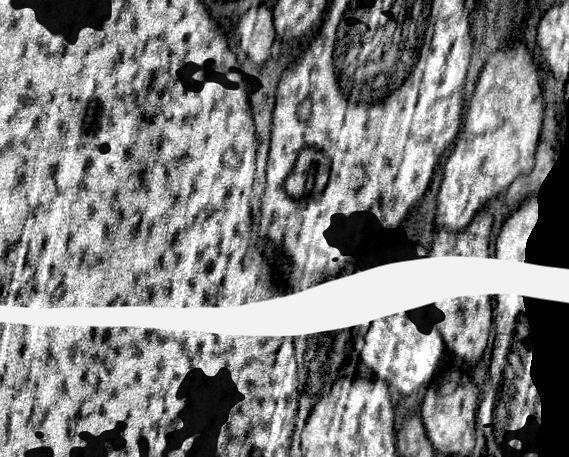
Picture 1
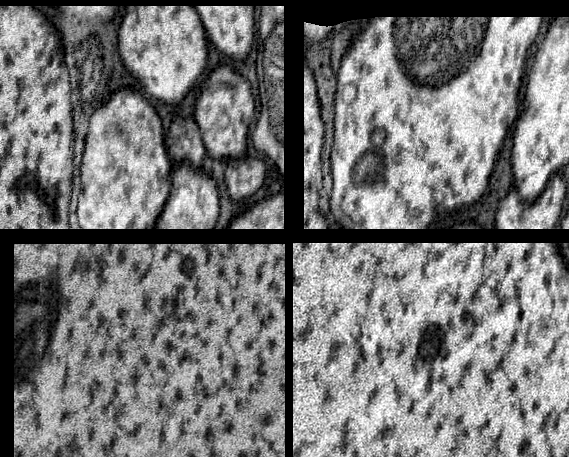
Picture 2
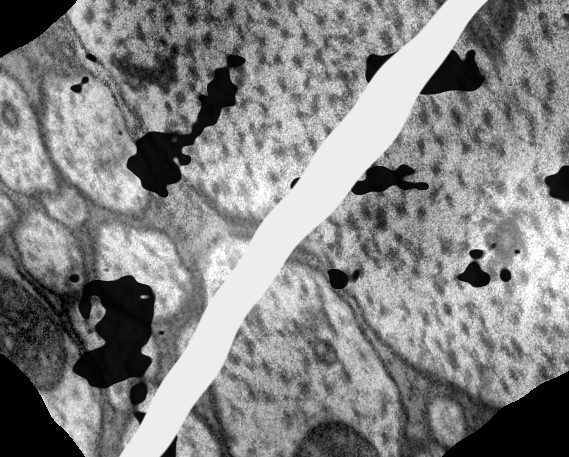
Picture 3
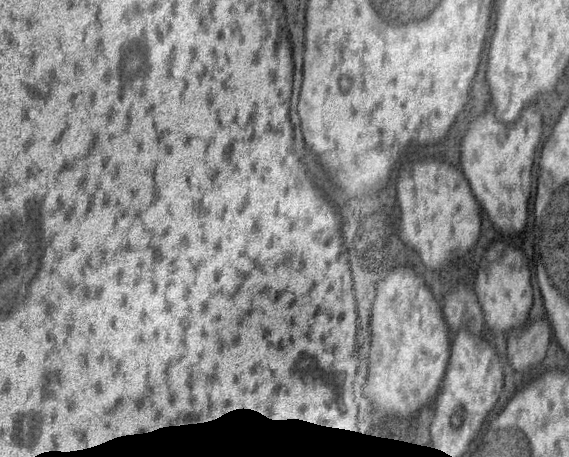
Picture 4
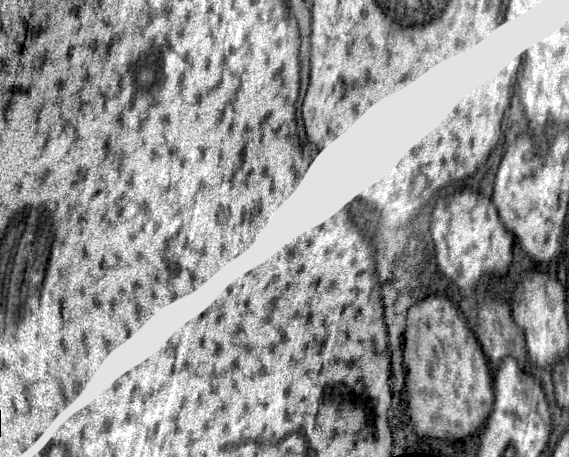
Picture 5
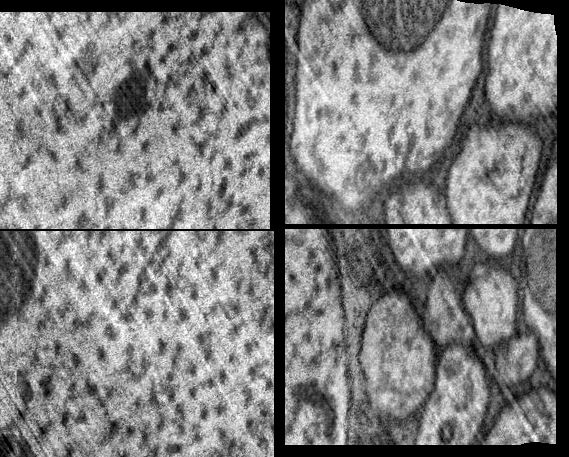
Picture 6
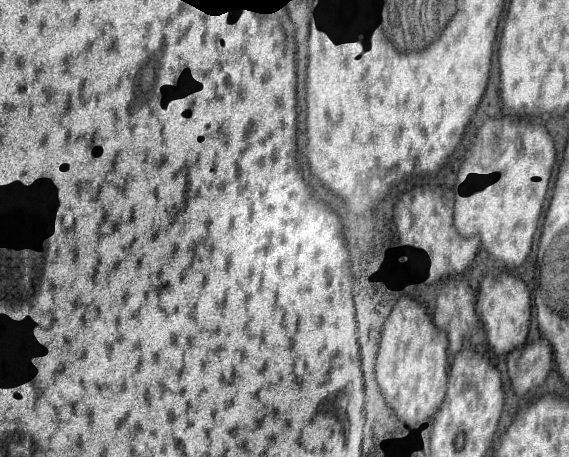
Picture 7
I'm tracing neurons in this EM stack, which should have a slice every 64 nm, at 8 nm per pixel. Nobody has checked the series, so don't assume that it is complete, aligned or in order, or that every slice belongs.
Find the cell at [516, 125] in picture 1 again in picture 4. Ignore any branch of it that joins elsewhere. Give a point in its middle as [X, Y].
[539, 20]

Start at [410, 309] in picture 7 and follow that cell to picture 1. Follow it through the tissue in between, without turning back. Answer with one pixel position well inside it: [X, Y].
[350, 446]

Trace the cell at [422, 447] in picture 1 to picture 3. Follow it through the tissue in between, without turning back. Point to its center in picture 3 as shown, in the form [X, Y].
[68, 207]

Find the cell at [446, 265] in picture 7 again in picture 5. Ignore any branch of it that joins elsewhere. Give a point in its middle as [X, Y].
[470, 241]

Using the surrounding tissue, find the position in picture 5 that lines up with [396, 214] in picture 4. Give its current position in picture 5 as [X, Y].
[431, 247]

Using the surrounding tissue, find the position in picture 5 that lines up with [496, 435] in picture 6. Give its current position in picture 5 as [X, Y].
[559, 451]

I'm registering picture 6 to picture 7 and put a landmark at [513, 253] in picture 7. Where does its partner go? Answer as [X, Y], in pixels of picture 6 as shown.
[499, 241]

